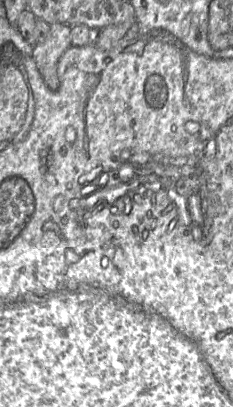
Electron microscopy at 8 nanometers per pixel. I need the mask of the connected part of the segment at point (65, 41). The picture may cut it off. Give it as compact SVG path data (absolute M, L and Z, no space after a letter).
M51 24L46 39L33 49L32 57L46 85L51 90L57 90L60 87L58 62L65 51L72 46L71 29L72 27L67 24Z

